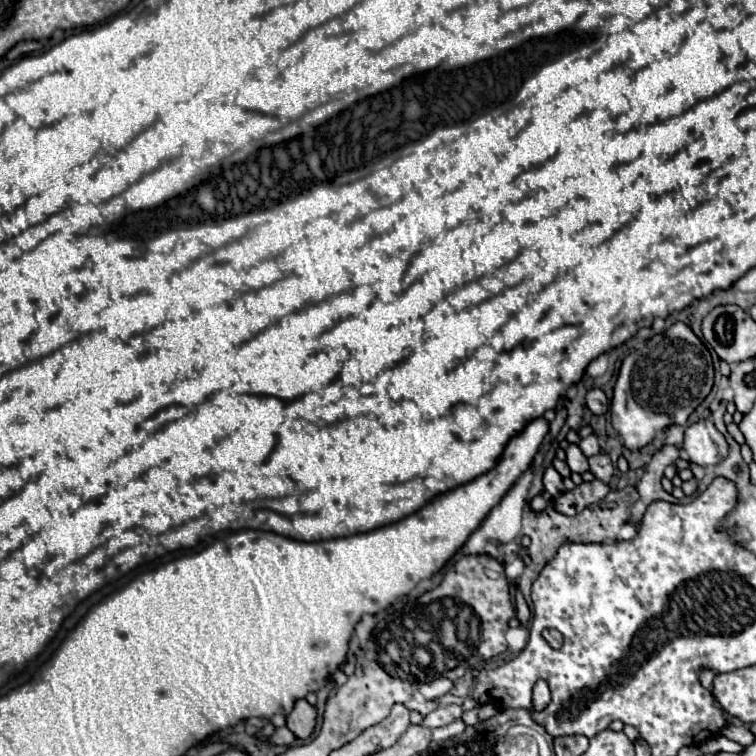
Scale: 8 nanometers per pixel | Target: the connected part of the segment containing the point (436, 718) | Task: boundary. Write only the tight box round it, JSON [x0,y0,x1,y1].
[423,705,463,727]

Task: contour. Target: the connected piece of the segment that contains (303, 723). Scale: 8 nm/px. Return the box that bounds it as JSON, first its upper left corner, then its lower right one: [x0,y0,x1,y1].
[287,699,315,739]

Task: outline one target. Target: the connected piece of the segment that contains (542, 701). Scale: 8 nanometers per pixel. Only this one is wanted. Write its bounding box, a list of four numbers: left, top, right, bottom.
[533,681,551,709]

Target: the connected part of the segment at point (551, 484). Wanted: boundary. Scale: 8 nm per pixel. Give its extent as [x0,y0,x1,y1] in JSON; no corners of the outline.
[543,467,563,497]

